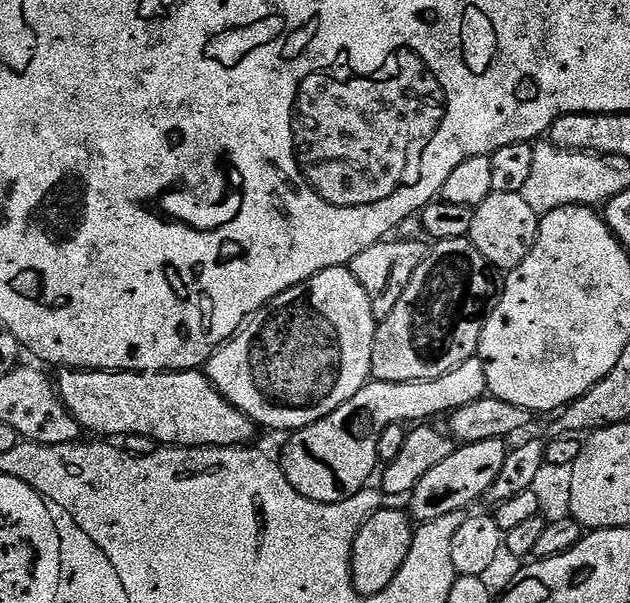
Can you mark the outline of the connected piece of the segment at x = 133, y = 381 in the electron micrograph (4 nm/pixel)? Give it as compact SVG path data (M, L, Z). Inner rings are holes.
M65 368L60 371L61 375L56 375L55 385L57 391L61 393L63 404L71 412L71 416L81 426L82 431L93 433L93 436L105 436L101 434L118 434L124 436L126 434L142 434L148 438L152 438L154 443L160 444L162 447L171 446L243 446L252 443L253 430L255 424L243 412L239 412L228 402L224 396L217 391L213 383L209 381L208 373L202 372L200 369L195 370L174 370L172 372L138 372L135 370L79 370L76 368Z

